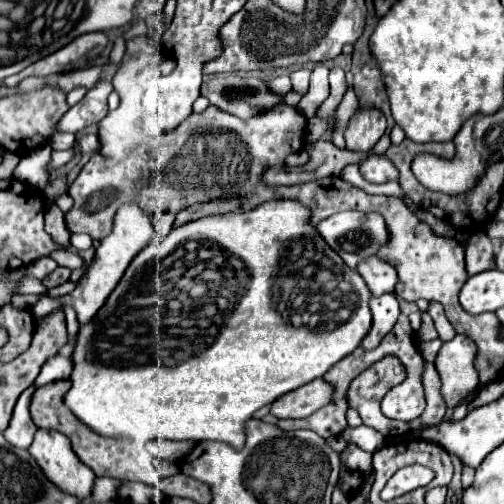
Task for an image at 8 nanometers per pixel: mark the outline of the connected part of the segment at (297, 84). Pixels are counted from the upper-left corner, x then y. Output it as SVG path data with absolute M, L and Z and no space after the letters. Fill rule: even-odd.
M302 68L302 70L296 70L290 74L290 80L292 80L292 86L296 92L302 92L306 94L308 92L308 80L310 80L310 70L308 68Z

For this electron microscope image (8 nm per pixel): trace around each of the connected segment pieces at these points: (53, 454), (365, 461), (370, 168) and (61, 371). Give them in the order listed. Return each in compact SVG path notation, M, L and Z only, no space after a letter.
M38 430L36 436L34 436L34 442L30 446L30 454L32 458L38 462L38 466L42 468L44 476L62 492L66 494L72 494L76 496L78 500L84 500L88 496L92 496L92 488L94 488L94 480L96 480L96 474L86 466L82 464L76 454L72 452L72 446L68 442L68 438L60 432L52 432L52 430Z
M350 444L350 446L346 448L346 452L340 454L340 458L342 458L342 462L344 462L346 466L350 466L350 470L356 470L356 472L360 472L360 474L366 474L366 472L372 470L372 454L360 450L358 446L352 446L352 444Z
M368 156L362 164L360 164L360 174L374 184L382 184L388 180L398 180L398 170L396 166L392 166L392 162L386 156Z
M56 354L52 356L40 370L38 378L36 378L36 386L44 386L48 382L56 382L56 380L64 380L72 374L72 360L62 356L62 354Z

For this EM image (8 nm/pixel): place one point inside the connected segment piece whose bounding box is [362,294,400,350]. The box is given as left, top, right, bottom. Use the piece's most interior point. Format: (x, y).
(385, 309)

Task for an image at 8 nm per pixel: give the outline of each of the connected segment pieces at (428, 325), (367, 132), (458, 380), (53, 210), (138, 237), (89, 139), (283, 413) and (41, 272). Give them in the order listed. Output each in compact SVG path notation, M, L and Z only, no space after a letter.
M426 312L422 314L422 328L420 328L420 338L426 342L426 340L434 340L438 338L438 332L434 328L434 322L430 316L426 316Z
M360 106L344 132L344 140L346 146L350 150L360 150L360 152L368 152L384 134L386 130L386 118L378 108L366 108Z
M458 334L450 342L442 344L434 360L442 382L440 394L448 408L458 406L478 386L472 358L476 358L476 346L472 346L470 338Z
M50 204L48 212L46 212L46 230L52 238L60 238L60 244L64 244L66 250L70 250L70 230L66 228L66 222L64 222L64 212L56 206L56 204Z
M128 202L124 204L118 212L116 212L116 218L114 218L114 228L112 232L100 240L100 246L96 248L96 256L92 260L92 264L86 268L84 276L78 280L76 288L66 294L66 296L60 296L60 304L68 304L76 310L78 314L78 322L80 324L86 324L90 322L96 312L104 306L108 294L112 294L112 290L116 288L116 284L120 282L120 276L124 276L124 270L128 268L128 264L132 262L132 258L144 250L144 246L148 246L148 242L152 240L154 236L154 228L152 228L152 216L142 212L136 202Z
M88 132L88 134L80 140L80 148L82 148L84 152L96 152L98 146L100 146L100 142L98 142L98 134L96 134L96 132Z
M322 378L316 382L308 382L300 390L292 390L280 396L270 404L270 414L276 418L306 418L326 406L332 400L332 386L328 386Z
M40 258L40 260L36 260L36 262L32 262L30 266L28 266L28 272L34 276L34 278L44 278L44 276L48 276L54 268L56 268L58 264L52 260L52 258Z

